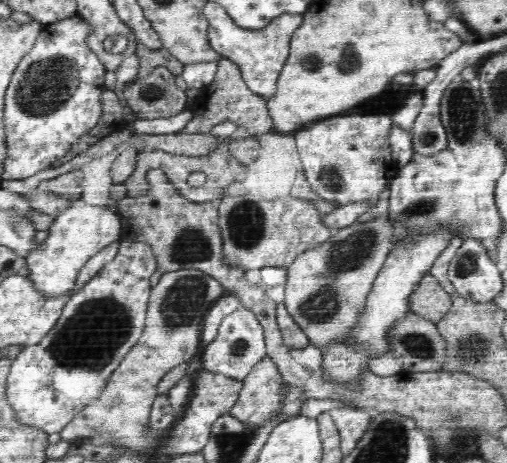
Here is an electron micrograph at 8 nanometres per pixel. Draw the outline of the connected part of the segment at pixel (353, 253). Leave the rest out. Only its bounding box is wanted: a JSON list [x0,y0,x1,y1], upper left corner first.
[285,218,400,352]

